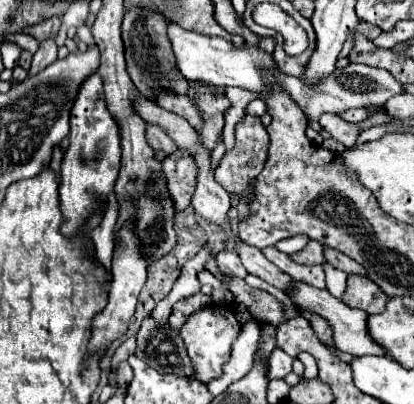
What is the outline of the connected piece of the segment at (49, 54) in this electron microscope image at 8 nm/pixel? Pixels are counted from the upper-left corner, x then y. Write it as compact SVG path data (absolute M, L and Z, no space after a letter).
M51 35L49 39L41 41L39 51L33 55L33 63L31 63L29 75L39 73L41 69L45 69L45 67L47 67L49 63L53 63L55 59L57 59L57 45L55 45L55 35Z

